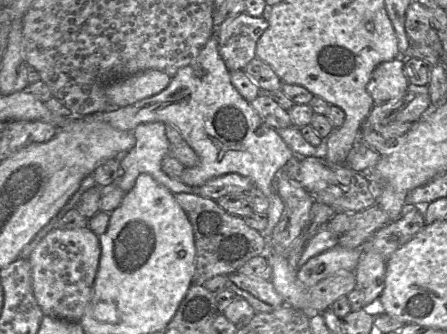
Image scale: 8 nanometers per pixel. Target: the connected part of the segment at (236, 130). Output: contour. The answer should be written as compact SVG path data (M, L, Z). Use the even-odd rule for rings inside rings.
M216 33L209 38L197 58L180 68L160 93L116 110L72 118L102 121L122 131L133 131L141 123L170 123L179 130L199 157L199 164L192 168L185 167L180 179L192 188L198 188L212 178L230 173L251 179L269 199L268 225L260 233L267 239L264 256L271 267L270 281L285 304L302 311L307 310L306 289L298 281L296 271L289 266L287 258L268 248L268 240L284 212L284 202L275 191L275 179L295 154L277 130L265 124L232 84L230 70L219 53Z

